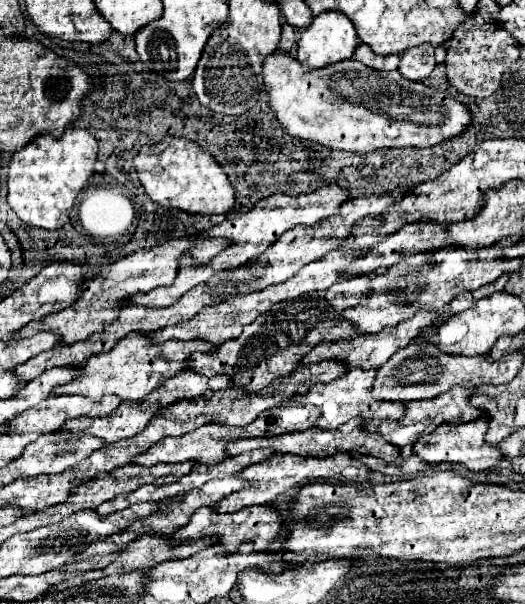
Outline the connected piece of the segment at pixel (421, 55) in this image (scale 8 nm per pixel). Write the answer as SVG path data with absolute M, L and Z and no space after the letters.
M424 44L424 46L416 46L412 50L406 50L402 54L398 72L402 76L406 76L408 80L424 80L430 76L430 72L434 70L436 60L434 60L434 46L432 44Z

